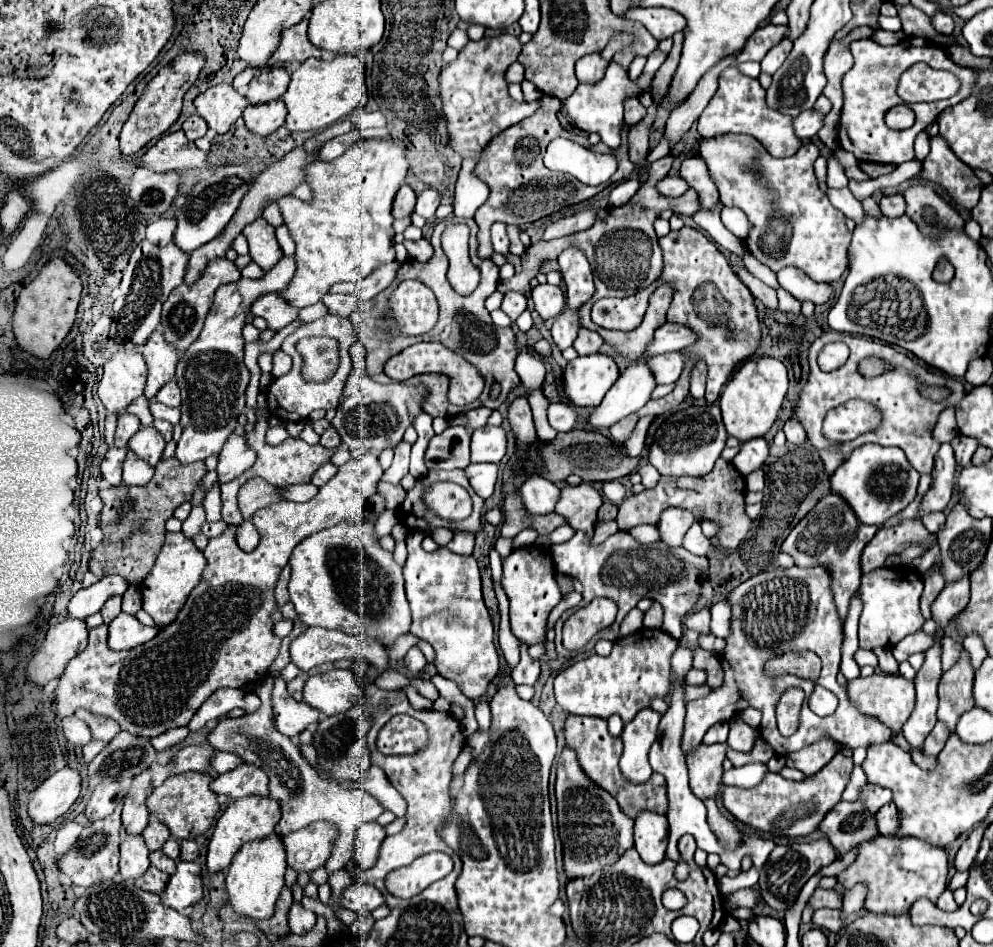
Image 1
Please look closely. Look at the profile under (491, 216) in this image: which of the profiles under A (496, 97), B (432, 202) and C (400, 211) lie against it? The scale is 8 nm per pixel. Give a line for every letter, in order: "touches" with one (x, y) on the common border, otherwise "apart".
A: touches (508, 127)
B: apart
C: apart

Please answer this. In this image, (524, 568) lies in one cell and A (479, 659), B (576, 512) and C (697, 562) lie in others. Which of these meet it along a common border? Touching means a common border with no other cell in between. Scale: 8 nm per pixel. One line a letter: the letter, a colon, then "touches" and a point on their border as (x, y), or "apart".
A: apart
B: apart
C: touches (552, 559)

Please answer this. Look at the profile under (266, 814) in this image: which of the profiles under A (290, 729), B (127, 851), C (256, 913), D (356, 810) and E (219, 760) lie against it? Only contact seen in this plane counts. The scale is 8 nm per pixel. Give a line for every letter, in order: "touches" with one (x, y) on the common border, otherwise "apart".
A: apart
B: apart
C: touches (242, 845)
D: touches (280, 811)
E: apart

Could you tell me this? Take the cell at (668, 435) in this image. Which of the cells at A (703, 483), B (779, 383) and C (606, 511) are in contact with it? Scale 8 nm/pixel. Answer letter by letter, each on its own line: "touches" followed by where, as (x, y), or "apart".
A: touches (692, 476)
B: touches (719, 408)
C: apart

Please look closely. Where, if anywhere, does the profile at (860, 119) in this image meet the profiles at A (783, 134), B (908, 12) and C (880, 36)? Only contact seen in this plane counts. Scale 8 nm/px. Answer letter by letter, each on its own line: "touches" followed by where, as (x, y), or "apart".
A: apart
B: touches (919, 37)
C: touches (888, 44)

